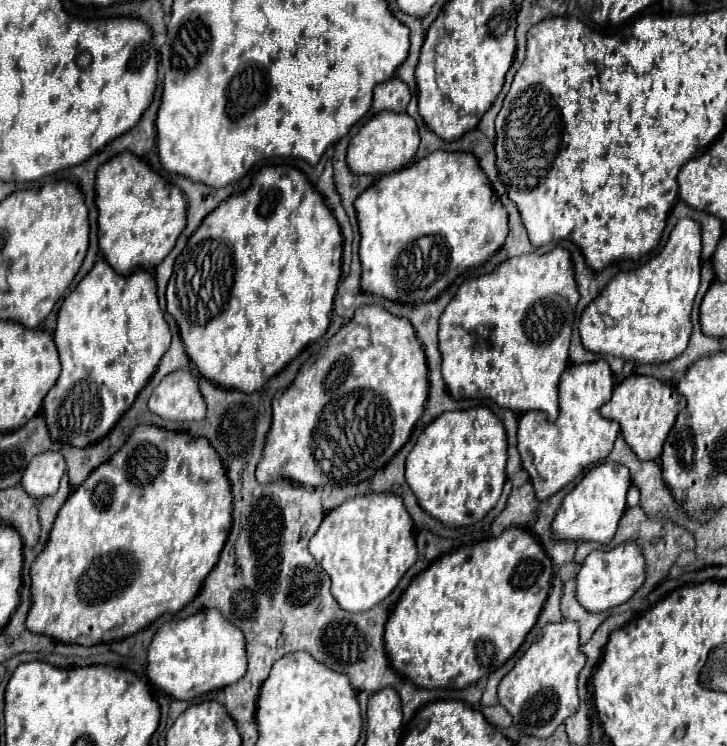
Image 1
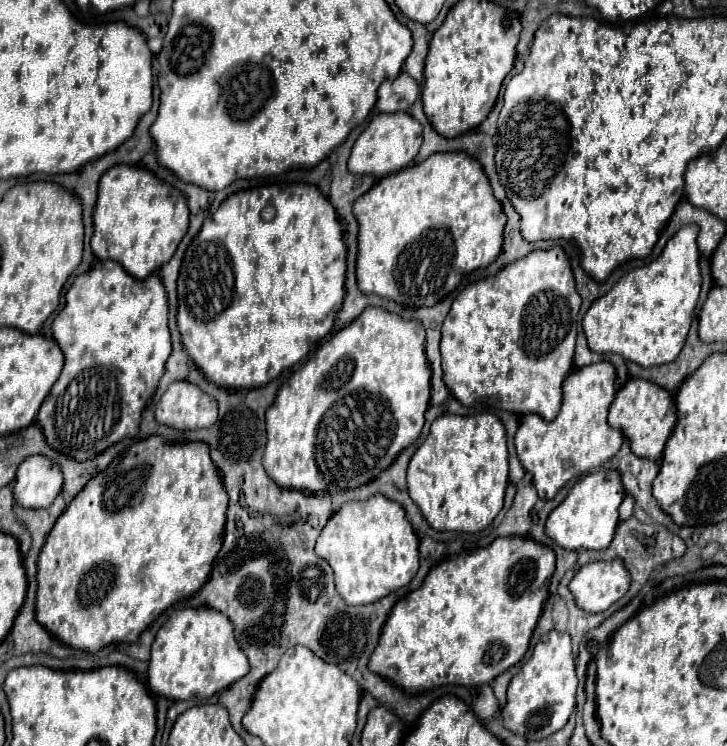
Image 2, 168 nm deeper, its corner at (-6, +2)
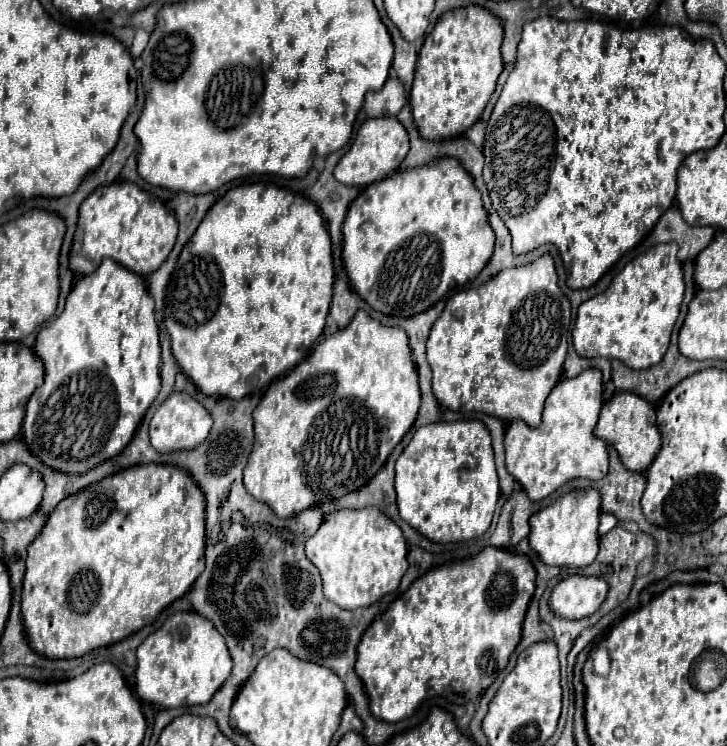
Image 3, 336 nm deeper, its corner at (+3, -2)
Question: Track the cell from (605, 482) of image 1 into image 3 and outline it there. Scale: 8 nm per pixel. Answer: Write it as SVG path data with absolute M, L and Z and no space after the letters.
M572 490L530 516L528 544L548 566L584 568L592 564L598 554L598 518L600 494L596 490Z

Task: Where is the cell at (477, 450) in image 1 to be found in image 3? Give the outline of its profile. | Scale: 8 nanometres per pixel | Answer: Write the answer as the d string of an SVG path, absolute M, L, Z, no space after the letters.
M478 420L436 422L418 428L396 460L394 488L402 520L428 540L446 544L482 536L500 496L488 428Z

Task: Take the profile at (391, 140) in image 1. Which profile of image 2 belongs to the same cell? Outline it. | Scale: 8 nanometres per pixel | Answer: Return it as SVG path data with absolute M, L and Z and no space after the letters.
M407 112L377 114L361 132L361 136L355 140L355 146L349 156L349 170L353 174L369 174L377 178L399 172L413 164L421 148L421 142L423 142L423 126L411 114Z

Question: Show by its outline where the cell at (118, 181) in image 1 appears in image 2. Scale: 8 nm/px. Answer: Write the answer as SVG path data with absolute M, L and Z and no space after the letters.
M115 164L99 180L99 196L93 212L95 234L91 248L99 260L117 260L133 278L147 278L175 254L189 226L185 196L159 180L151 170L131 164Z

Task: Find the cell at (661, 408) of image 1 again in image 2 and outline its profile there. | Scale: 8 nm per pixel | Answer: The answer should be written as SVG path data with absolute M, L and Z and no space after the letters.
M633 378L617 392L609 410L609 424L623 430L631 442L633 454L649 460L659 460L665 442L673 434L673 426L677 424L677 406L673 396L667 390L661 390L661 386L655 382Z

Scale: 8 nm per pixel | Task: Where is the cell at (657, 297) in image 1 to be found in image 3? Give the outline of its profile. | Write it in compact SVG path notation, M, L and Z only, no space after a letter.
M670 242L636 256L602 294L592 296L578 308L572 332L578 356L616 358L634 370L644 370L660 362L684 298L684 276L676 250L678 246Z

